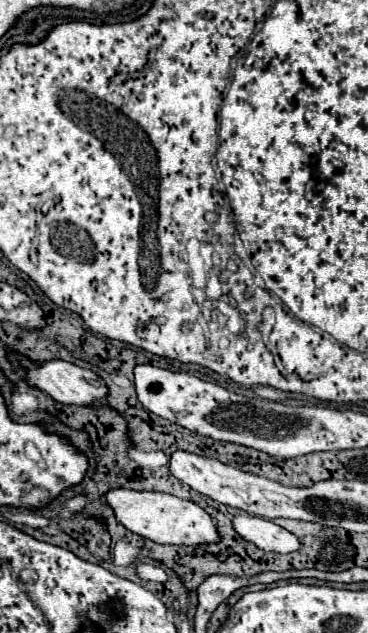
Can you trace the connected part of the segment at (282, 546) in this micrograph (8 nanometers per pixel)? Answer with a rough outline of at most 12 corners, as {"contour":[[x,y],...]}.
{"contour":[[240,513],[234,529],[272,553],[300,549],[300,539],[270,519]]}

